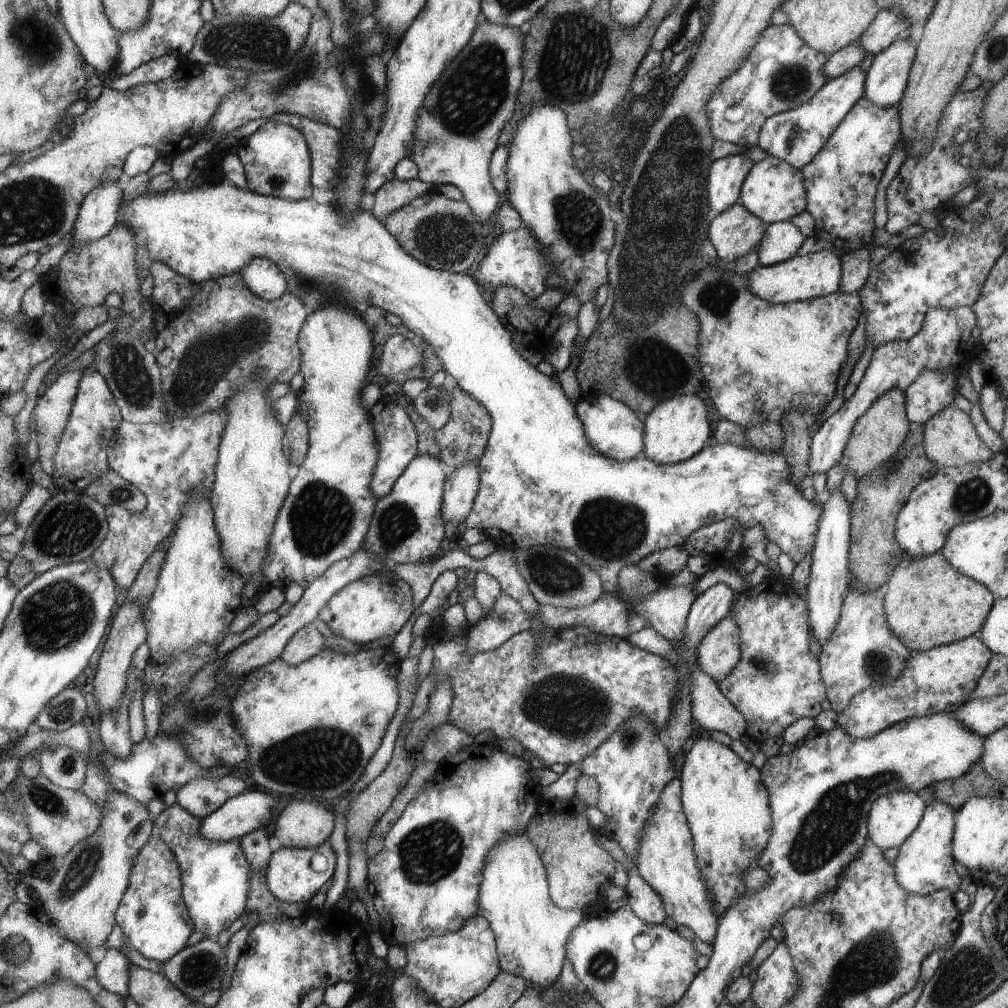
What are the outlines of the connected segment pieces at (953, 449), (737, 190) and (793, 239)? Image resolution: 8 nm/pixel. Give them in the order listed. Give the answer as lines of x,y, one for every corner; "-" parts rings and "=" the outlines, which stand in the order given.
952,406
943,408
925,422
924,445
926,454
938,467
959,467
965,464
986,463
994,458
990,447
978,436
970,415
=
729,155
717,159
709,168
707,203
716,213
728,211
740,202
741,188
754,163
744,155
=
792,221
769,224
760,246
756,248
760,265
773,265
792,259
798,254
804,240
806,238

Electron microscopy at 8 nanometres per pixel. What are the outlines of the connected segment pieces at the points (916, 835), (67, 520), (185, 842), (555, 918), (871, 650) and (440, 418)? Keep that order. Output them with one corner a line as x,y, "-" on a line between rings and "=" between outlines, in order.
941,799
930,800
917,830
899,846
900,852
893,863
895,877
908,894
931,895
939,890
949,890
954,894
959,890
962,878
954,869
952,854
955,814
956,811
=
60,491
42,506
32,524
24,531
24,546
20,556
32,564
38,576
54,567
91,558
108,532
105,506
83,493
=
175,802
166,807
153,824
160,830
161,839
172,849
181,867
181,888
196,930
207,934
206,938
217,938
234,920
246,916
253,873
241,840
207,839
201,833
202,821
202,817
=
526,833
510,835
506,841
498,843
485,860
478,906
479,915
488,919
490,929
494,932
496,953
498,953
501,970
522,977
529,982
529,986
545,991
560,976
564,958
568,955
569,934
586,916
582,914
582,911
567,911
552,899
549,882
546,882
547,872
544,872
540,857
535,844
=
849,585
840,624
818,655
828,689
828,702
837,714
844,712
853,696
860,694
865,688
893,683
901,675
901,671
905,670
913,653
889,627
883,596
883,591
866,590
862,585
=
442,385
427,388
413,400
413,405
430,426
441,429
451,415
451,394

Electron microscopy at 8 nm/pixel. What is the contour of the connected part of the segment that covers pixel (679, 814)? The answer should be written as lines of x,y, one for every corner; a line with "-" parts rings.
676,776
661,792
658,808
641,836
635,862
640,876
662,897
667,916
686,926
710,945
714,942
719,920
714,914
710,890
696,864
693,836
681,801
681,778

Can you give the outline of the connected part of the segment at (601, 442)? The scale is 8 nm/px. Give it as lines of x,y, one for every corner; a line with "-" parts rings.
592,396
578,404
578,416
581,416
586,436
599,453
617,461
634,459
642,456
645,450
644,425
636,417
632,406
617,401
611,396

